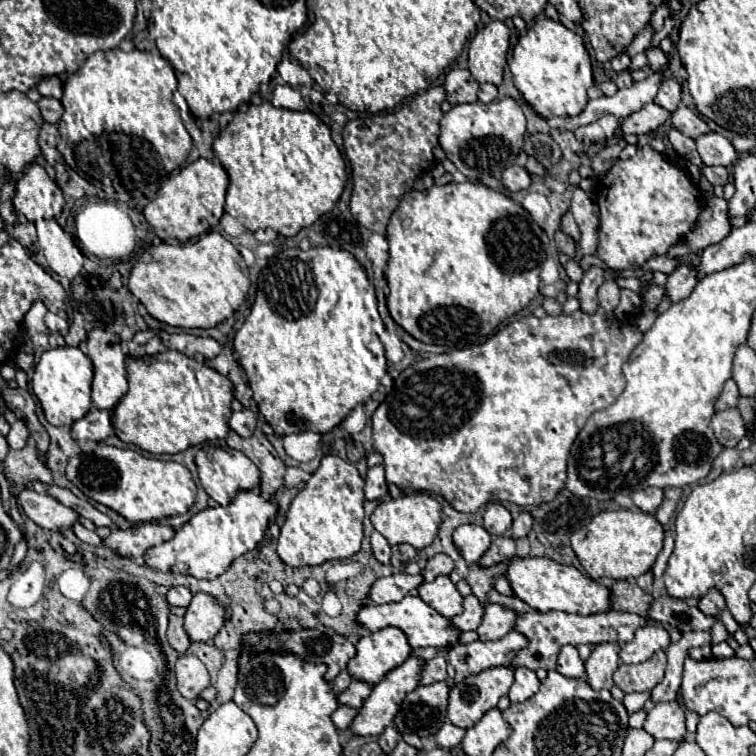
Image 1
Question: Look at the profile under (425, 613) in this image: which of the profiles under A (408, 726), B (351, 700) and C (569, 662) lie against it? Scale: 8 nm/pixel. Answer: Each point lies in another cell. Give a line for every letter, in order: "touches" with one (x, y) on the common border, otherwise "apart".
A: apart
B: apart
C: apart

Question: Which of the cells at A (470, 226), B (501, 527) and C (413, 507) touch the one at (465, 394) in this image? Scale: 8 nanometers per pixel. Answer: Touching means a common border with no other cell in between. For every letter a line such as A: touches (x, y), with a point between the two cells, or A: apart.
A: touches (488, 337)
B: touches (491, 502)
C: touches (422, 491)

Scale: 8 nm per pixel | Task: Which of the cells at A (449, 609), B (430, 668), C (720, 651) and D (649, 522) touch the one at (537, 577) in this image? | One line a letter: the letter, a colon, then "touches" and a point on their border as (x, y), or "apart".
A: apart
B: apart
C: apart
D: touches (594, 579)

